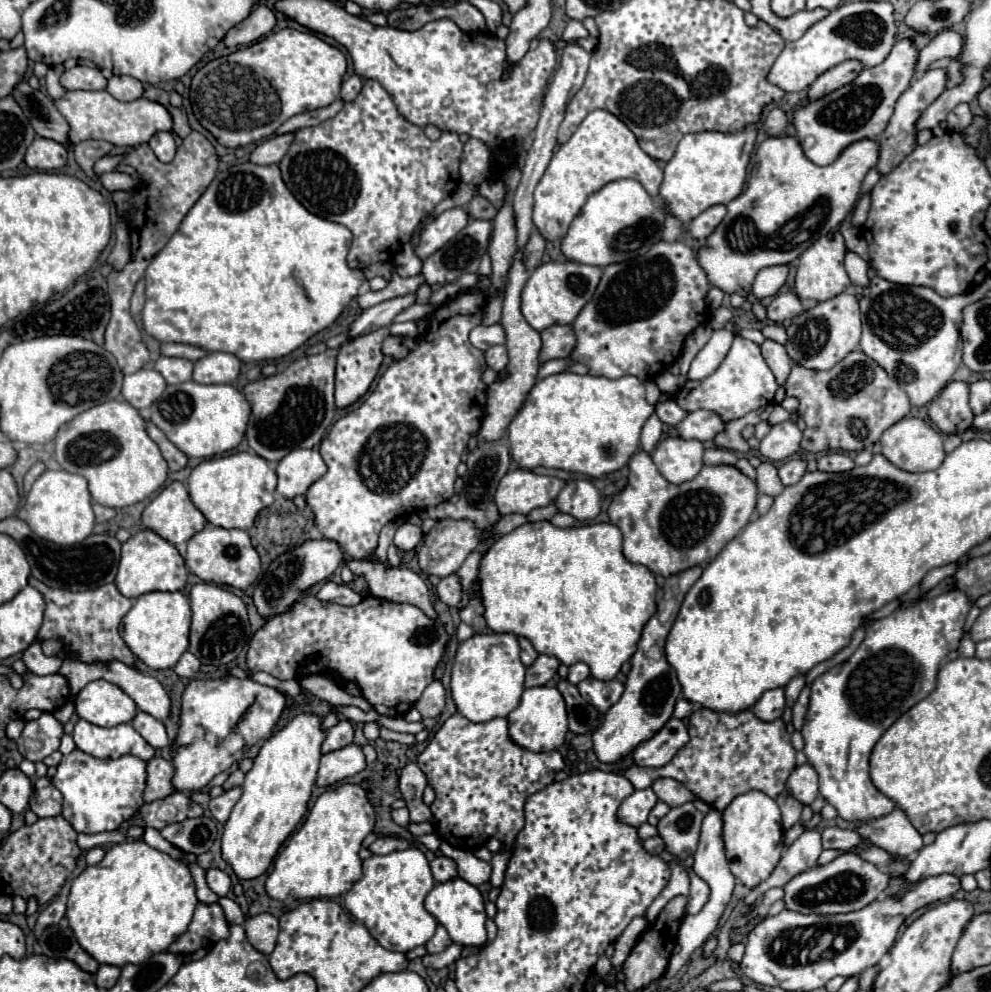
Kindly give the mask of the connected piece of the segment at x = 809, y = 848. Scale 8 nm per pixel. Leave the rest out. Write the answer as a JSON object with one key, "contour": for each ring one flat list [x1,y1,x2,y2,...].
{"contour":[[805,830,789,848,787,852,781,856,779,864,775,866,775,870,771,872,771,876,761,882,759,886,755,886,753,890,749,890,749,894,745,896,747,904,753,904,757,896,765,894,769,888,775,886,785,886,793,876,809,870,815,866,819,854,821,854,823,846,821,846,821,834,817,830]]}

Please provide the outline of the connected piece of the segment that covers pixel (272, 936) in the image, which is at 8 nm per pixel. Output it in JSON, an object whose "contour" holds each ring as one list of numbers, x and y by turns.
{"contour":[[259,914,245,922,245,934,251,946,265,956,269,956,275,948,277,934,279,934,279,920,271,914]]}

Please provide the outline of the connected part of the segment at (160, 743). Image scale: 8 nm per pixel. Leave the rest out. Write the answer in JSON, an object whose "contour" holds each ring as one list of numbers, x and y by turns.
{"contour":[[137,712,135,718,131,720,131,726,153,746,153,748,167,748,169,746,169,738,165,732,163,722,159,722,157,718,153,718,147,712]]}

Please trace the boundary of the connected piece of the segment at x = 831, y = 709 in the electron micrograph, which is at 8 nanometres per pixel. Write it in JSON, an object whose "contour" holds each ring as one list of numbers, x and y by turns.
{"contour":[[949,590,937,598,921,600,915,606,895,610,891,616,875,620,867,626,865,638,855,654,839,666,827,670,825,674,817,676,811,684,811,702,805,716,805,724,801,728,805,740,805,756,807,762,819,774,819,792,821,796,837,810,843,820,849,822,869,822,881,816,891,814,897,806,891,798,881,794,871,778,869,778,869,754,883,732,903,714,907,712,917,700,927,698,935,688,935,676,943,658,949,652,957,650,963,634,963,624,967,618,971,604,963,592]]}

